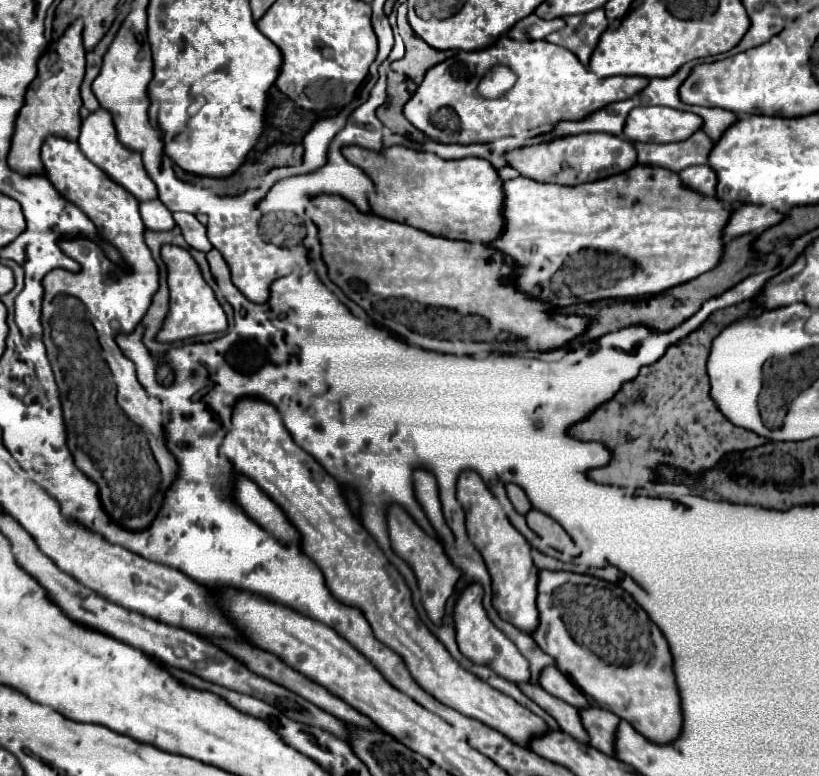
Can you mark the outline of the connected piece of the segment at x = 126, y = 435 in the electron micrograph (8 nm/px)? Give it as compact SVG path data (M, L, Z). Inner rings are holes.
M50 135L42 143L40 157L42 157L42 165L46 169L46 177L52 181L56 191L60 191L60 195L66 201L68 199L74 201L74 205L84 215L88 215L88 219L98 227L100 235L104 239L108 239L122 253L124 261L132 269L128 273L122 273L122 269L118 269L112 261L108 261L104 257L104 253L98 249L98 245L94 245L94 243L88 243L88 241L62 243L64 253L74 257L82 265L82 271L72 273L72 271L56 269L44 277L42 327L44 327L44 345L48 349L48 359L52 363L52 369L54 369L54 375L56 375L56 381L60 387L66 431L70 435L68 447L74 453L76 465L92 481L98 483L102 505L104 505L106 513L112 517L112 521L116 521L124 529L140 531L140 529L150 527L150 523L154 521L158 507L164 499L164 491L176 477L176 463L174 463L174 457L170 457L170 453L164 449L160 403L156 397L148 395L146 389L138 383L134 363L128 357L124 357L124 353L116 345L114 337L118 335L118 331L130 333L146 315L146 311L152 303L152 297L158 289L158 265L152 259L150 249L144 243L146 227L140 219L138 199L132 197L132 193L128 193L124 187L114 183L102 169L98 169L94 163L90 163L78 149L76 141L70 141L62 135Z

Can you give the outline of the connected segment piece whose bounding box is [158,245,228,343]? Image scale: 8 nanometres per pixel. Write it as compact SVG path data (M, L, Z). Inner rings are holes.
M164 245L162 261L168 267L168 287L170 287L170 313L158 333L160 343L172 343L180 339L196 337L198 334L222 333L226 331L226 315L220 307L214 291L204 281L198 263L192 255L178 245Z

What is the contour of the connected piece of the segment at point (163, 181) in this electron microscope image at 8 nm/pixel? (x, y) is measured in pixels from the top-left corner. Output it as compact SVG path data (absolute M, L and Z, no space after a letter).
M160 167L160 175L150 175L156 183L158 199L174 213L188 211L192 215L206 213L208 215L208 191L194 187L190 183L182 183L170 167Z

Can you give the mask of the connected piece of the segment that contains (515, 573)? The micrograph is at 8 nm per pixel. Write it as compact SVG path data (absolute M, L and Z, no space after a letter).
M466 469L458 479L458 501L466 513L466 529L480 551L486 569L492 577L492 605L498 609L500 617L524 633L532 633L538 627L538 609L536 609L536 583L538 569L530 557L530 545L522 533L512 527L506 513L502 511L496 497L486 489L484 481L476 471Z

